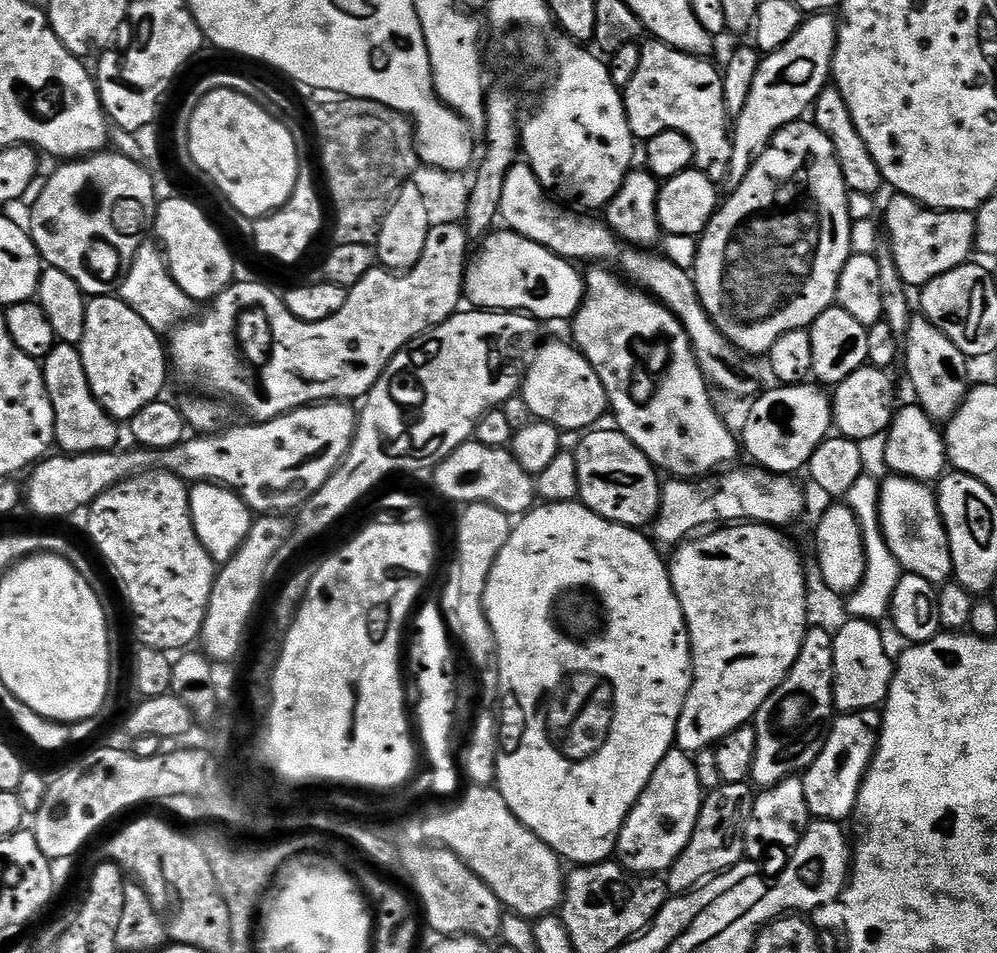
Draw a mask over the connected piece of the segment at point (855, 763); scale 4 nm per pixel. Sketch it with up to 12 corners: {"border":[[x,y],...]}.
{"border":[[881,713],[833,719],[803,773],[806,806],[844,822],[876,753]]}

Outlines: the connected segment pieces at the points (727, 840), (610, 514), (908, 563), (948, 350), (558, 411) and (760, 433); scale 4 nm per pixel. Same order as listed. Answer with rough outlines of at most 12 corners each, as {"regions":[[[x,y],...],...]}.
{"regions":[[[751,783],[703,797],[694,834],[666,873],[683,894],[745,859]],[[619,430],[574,448],[579,503],[640,530],[662,480]],[[889,475],[880,529],[901,569],[953,579],[935,491]],[[924,315],[902,334],[915,401],[946,422],[967,392],[968,357]],[[552,340],[526,364],[535,419],[582,432],[609,411],[594,366]],[[812,382],[761,391],[744,420],[753,465],[796,474],[833,431]]]}

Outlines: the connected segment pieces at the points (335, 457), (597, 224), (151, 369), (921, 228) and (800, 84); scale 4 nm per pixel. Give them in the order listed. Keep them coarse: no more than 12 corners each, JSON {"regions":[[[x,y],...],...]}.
{"regions":[[[351,403],[200,434],[165,452],[52,454],[36,516],[87,509],[159,465],[295,513],[356,436]],[[526,162],[503,180],[509,231],[611,264],[679,317],[705,379],[755,397],[760,370],[714,326],[695,277],[559,204]],[[119,295],[93,296],[78,345],[118,422],[161,399],[170,360]],[[893,195],[886,242],[909,289],[969,263],[976,217]],[[812,14],[754,74],[727,187],[829,87],[838,20]]]}

